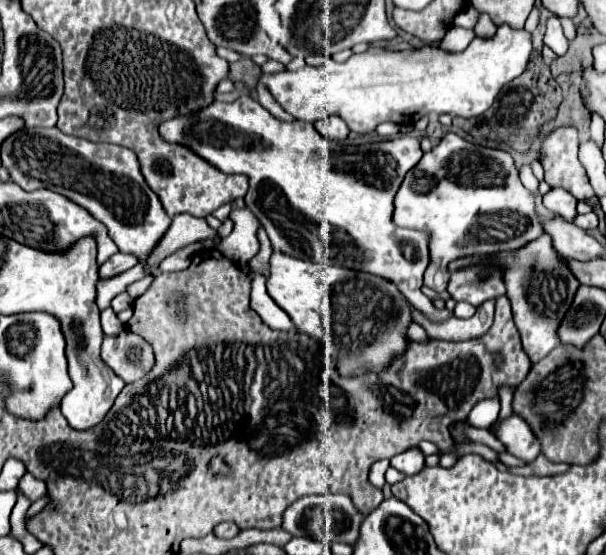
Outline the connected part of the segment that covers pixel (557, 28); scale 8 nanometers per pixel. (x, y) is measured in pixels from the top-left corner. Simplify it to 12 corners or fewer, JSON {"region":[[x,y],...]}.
{"region":[[555,16],[547,18],[543,42],[557,56],[565,54],[567,38]]}

